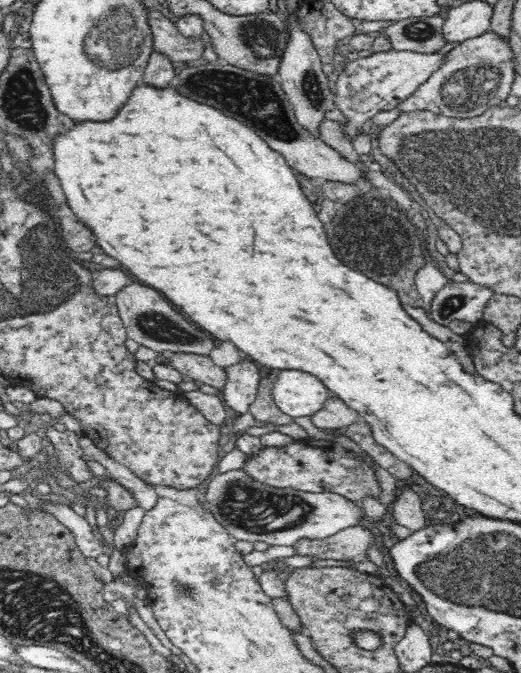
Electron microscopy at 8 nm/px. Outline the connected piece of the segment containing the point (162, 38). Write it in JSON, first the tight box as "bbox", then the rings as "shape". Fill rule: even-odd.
{"bbox":[144,9,203,63],"shape":[[[144,9],[151,31],[152,52],[173,62],[196,63],[203,53],[203,44],[187,40],[160,11]]]}

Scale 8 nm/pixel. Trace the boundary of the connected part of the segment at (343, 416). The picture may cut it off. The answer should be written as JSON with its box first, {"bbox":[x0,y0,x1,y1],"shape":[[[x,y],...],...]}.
{"bbox":[311,395,360,431],"shape":[[[335,395],[326,400],[322,410],[311,416],[313,424],[325,431],[343,430],[358,420],[360,420],[358,412]]]}

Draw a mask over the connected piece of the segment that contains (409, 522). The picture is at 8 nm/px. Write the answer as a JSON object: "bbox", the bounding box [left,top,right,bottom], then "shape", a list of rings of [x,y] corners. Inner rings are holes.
{"bbox":[390,487,429,533],"shape":[[[412,487],[400,488],[398,496],[390,503],[393,517],[401,527],[406,527],[413,533],[429,527],[423,514],[421,497]]]}

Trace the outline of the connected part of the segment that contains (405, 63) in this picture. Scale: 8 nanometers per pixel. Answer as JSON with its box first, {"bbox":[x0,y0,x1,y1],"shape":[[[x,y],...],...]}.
{"bbox":[333,52,442,142],"shape":[[[388,52],[358,57],[356,60],[345,61],[343,70],[339,72],[334,84],[333,106],[340,110],[346,122],[339,122],[340,130],[348,142],[354,142],[366,128],[368,120],[380,111],[391,111],[411,96],[430,74],[440,66],[442,55],[435,53],[425,55],[417,52]]]}

